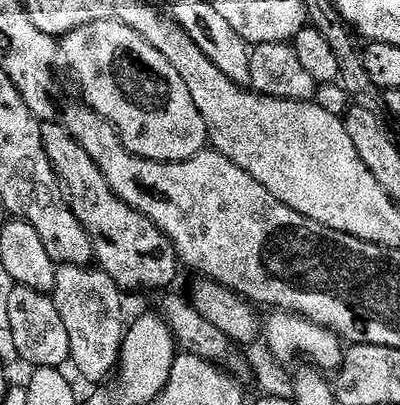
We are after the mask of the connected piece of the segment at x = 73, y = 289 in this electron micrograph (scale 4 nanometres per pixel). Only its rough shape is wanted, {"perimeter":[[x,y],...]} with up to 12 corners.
{"perimeter":[[96,266],[57,267],[50,293],[71,363],[104,382],[120,362],[122,289]]}

